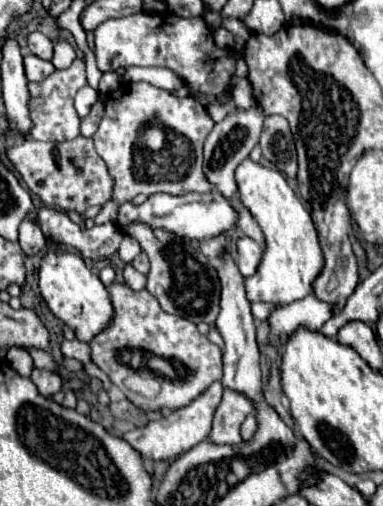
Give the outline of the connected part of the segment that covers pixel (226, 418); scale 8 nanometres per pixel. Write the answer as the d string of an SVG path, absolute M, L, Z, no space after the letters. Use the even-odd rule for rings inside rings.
M224 389L222 401L214 413L210 439L218 445L238 445L242 441L240 423L252 411L254 411L254 405L244 393Z

